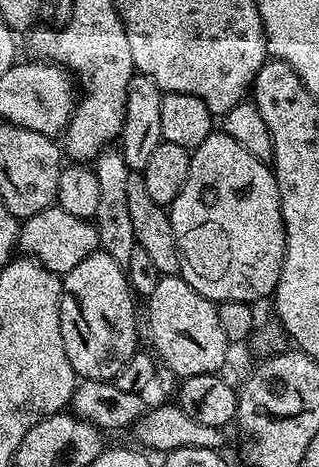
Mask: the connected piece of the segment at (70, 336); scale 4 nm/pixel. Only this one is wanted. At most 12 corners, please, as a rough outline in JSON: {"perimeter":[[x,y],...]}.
{"perimeter":[[99,249],[62,279],[75,376],[113,380],[139,350],[136,296]]}

